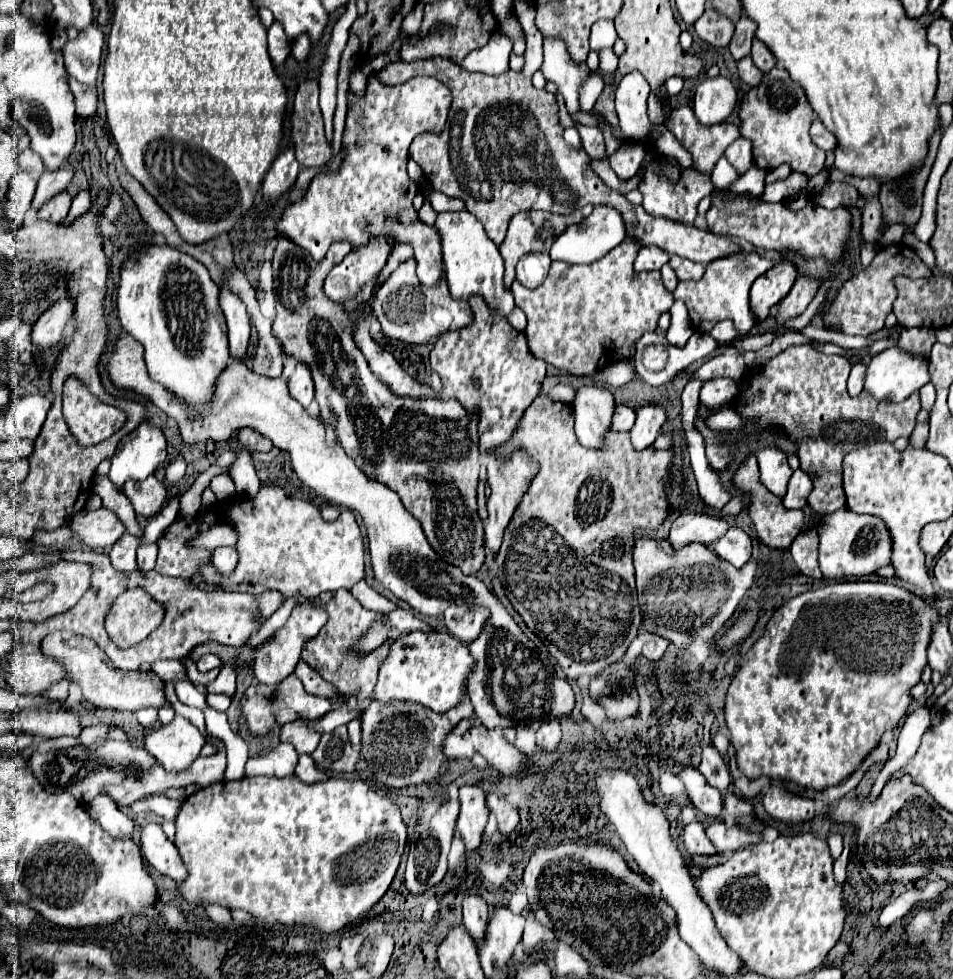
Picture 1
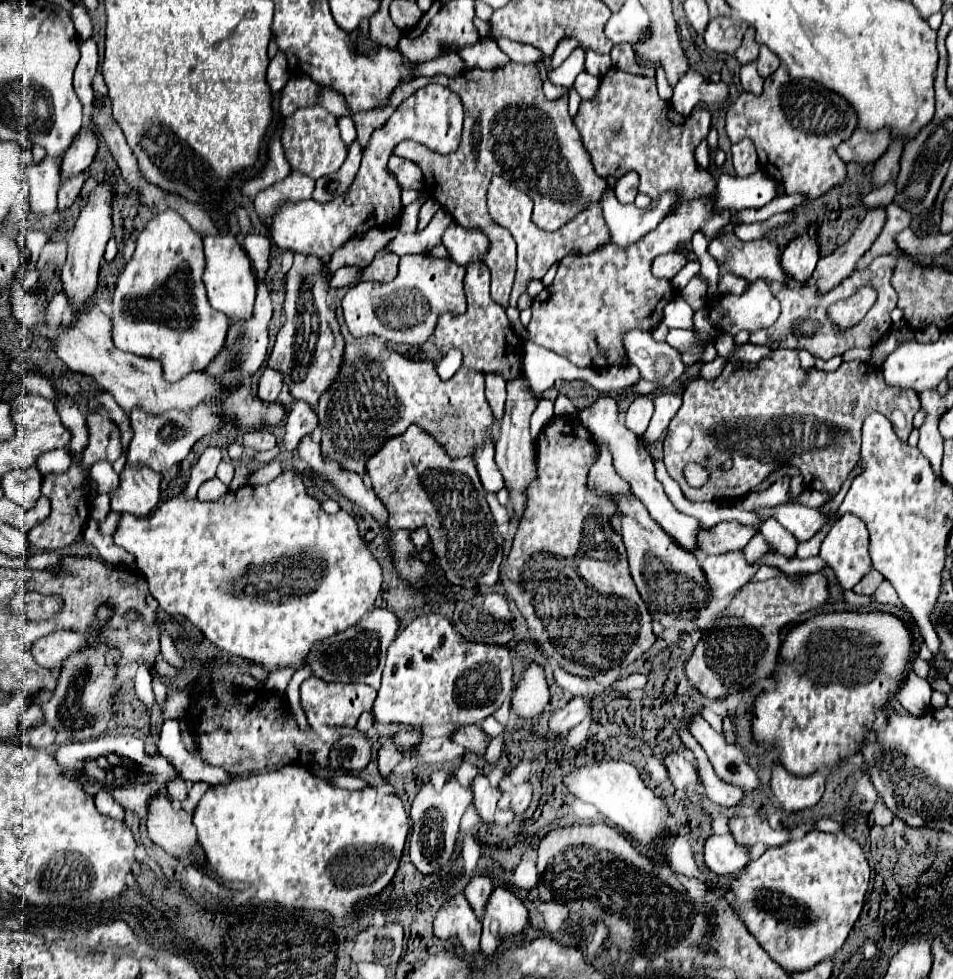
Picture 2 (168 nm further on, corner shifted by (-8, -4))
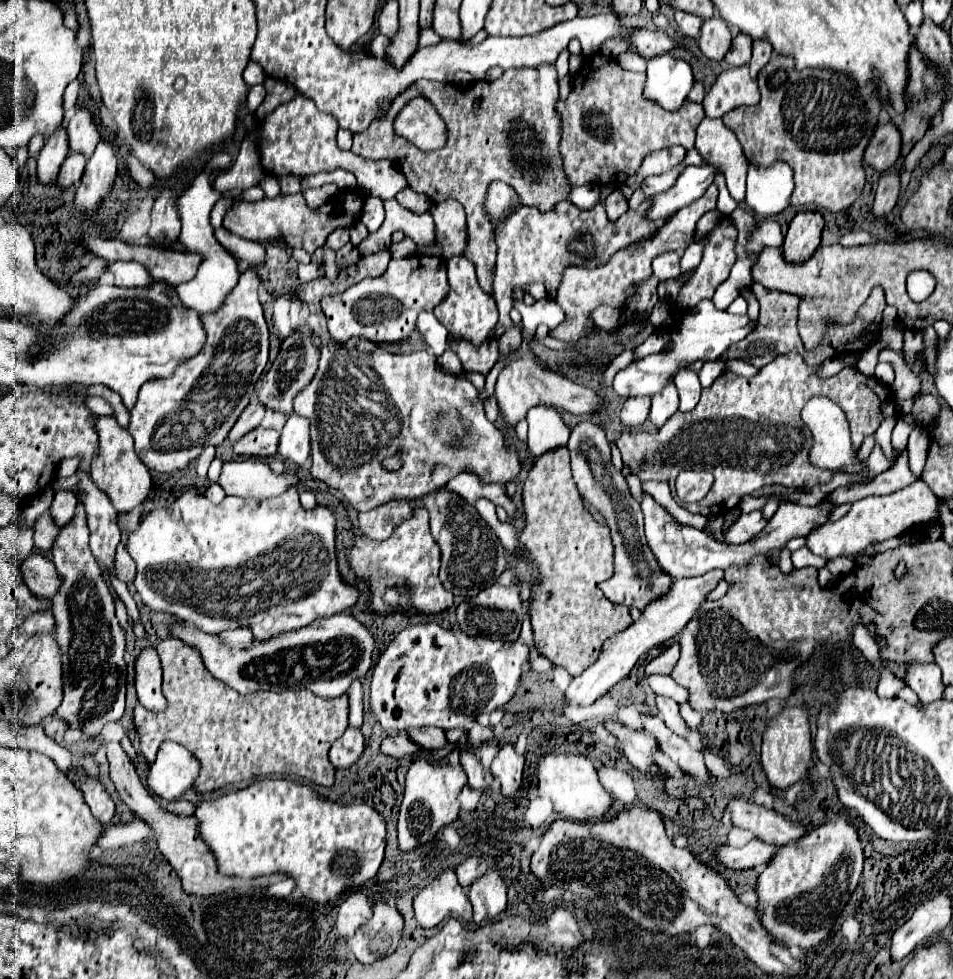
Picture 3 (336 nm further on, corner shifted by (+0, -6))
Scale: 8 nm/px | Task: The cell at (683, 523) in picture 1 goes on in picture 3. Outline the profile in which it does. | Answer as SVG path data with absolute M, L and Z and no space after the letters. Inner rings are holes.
M755 510L751 514L741 514L739 522L735 522L733 526L729 526L723 532L723 538L729 544L741 544L741 542L753 538L757 532L761 532L765 528L765 524L767 522L765 522L761 510Z

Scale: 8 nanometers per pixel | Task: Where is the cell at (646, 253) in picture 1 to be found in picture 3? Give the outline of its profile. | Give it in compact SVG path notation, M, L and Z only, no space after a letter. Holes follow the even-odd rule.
M667 252L667 254L659 254L653 260L653 274L659 280L669 280L669 278L677 278L681 272L681 256L679 252Z

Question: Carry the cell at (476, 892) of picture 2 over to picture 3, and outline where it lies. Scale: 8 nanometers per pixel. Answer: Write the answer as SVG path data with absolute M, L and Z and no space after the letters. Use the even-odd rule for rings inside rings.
M467 858L461 866L457 866L455 874L463 890L469 890L473 880L479 880L485 874L485 870L487 870L487 864L481 858Z

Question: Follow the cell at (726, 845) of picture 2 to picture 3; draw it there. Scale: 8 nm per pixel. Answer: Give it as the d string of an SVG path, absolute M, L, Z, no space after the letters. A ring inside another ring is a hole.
M753 838L747 844L743 844L741 848L733 848L729 844L715 846L713 858L729 870L749 870L749 868L761 866L767 860L771 860L775 850L777 848L773 844L765 844L765 842Z

